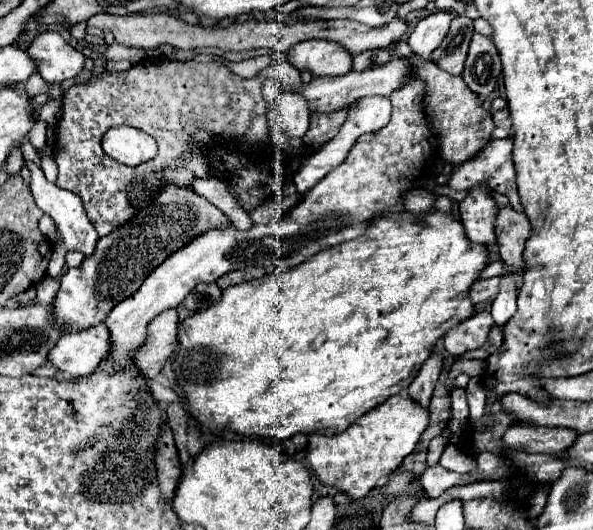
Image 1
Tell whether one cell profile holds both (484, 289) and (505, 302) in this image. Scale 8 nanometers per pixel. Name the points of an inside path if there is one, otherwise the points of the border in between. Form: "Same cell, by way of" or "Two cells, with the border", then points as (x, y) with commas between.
Two cells, with the border (492, 301), (492, 299), (495, 299), (498, 294), (498, 287), (501, 281), (500, 276)

